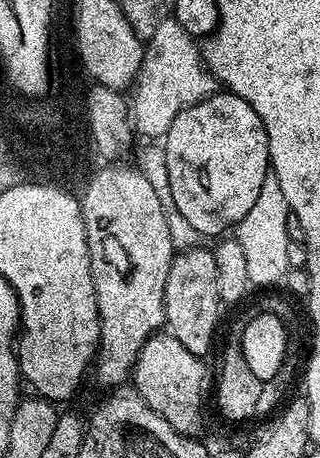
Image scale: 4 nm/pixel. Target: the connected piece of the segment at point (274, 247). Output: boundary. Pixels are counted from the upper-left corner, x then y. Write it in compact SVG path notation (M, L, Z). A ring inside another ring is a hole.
M273 174L264 178L264 186L260 186L260 198L252 205L252 210L244 214L244 218L236 225L236 239L244 248L244 259L248 262L248 278L251 285L279 284L286 278L288 264L288 218L290 217L288 202L284 202L284 193L280 190L280 182L276 182Z

